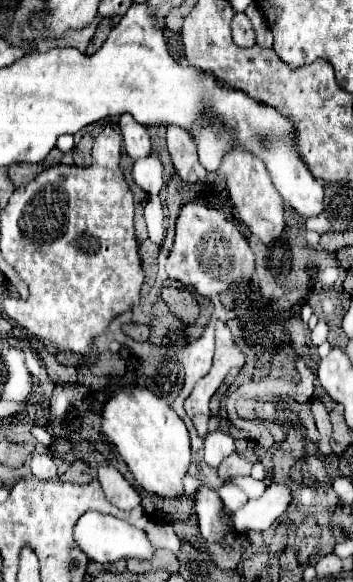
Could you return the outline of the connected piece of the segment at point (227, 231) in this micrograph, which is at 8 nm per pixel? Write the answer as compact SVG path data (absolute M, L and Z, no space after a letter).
M187 202L177 218L175 244L167 258L167 274L171 280L211 298L227 292L239 280L251 280L255 274L255 258L235 220L203 202Z

